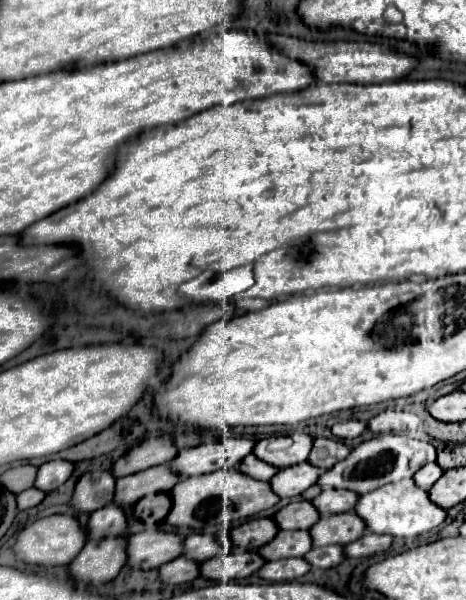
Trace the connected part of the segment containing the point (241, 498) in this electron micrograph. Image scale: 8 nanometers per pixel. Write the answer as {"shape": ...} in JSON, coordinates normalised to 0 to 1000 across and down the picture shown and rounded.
{"shape":[[[464,783],[433,793],[403,793],[369,813],[365,827],[369,827],[369,850],[356,860],[356,870],[373,880],[395,883],[399,880],[442,883],[455,877],[524,867],[601,837],[601,827],[579,813],[579,803],[545,800],[519,790],[515,783]]]}

